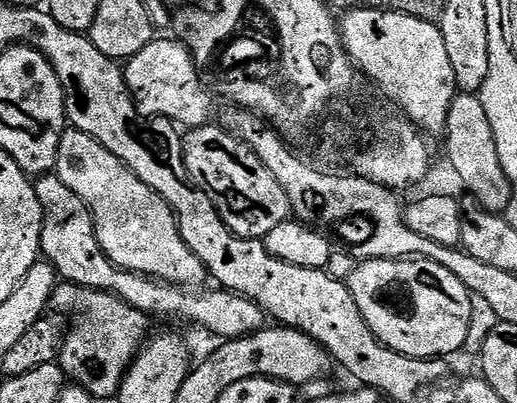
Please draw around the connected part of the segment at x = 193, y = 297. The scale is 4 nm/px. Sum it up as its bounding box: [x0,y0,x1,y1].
[34,174,265,338]

